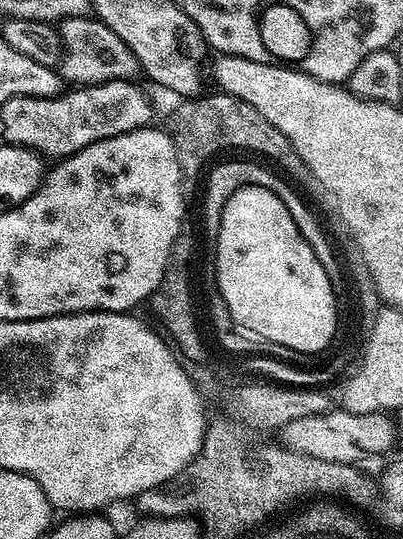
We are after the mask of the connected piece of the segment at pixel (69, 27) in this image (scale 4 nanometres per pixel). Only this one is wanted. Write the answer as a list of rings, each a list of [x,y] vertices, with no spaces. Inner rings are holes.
[[[93,16],[63,18],[56,26],[56,42],[60,47],[56,69],[62,75],[63,83],[81,88],[98,86],[102,82],[125,82],[139,77],[140,67],[128,44],[124,44],[124,40],[120,40],[112,28]]]

